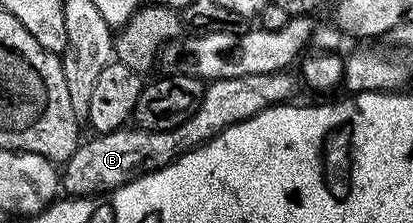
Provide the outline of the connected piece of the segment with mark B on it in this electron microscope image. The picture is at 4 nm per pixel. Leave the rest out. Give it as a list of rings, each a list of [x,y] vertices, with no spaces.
[[[283,71],[211,81],[205,86],[199,109],[186,122],[172,127],[171,130],[150,131],[137,127],[123,127],[111,133],[91,136],[91,141],[83,140],[78,150],[61,166],[61,192],[75,197],[93,197],[127,185],[143,173],[162,169],[171,161],[183,157],[189,149],[207,145],[213,137],[219,137],[228,127],[244,119],[252,119],[272,105],[287,104],[294,93],[292,74],[293,72]]]

